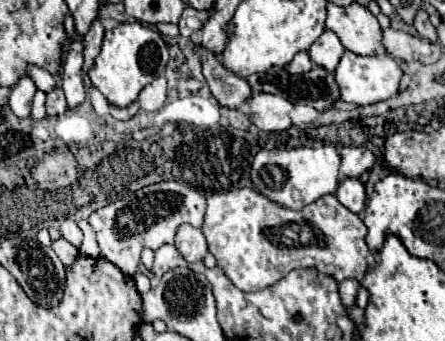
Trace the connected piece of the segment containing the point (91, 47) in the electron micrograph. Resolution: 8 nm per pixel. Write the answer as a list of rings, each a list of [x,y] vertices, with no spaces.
[[[95,20],[95,22],[91,24],[91,28],[89,28],[89,32],[85,34],[85,40],[83,40],[83,46],[85,46],[85,50],[83,50],[83,58],[85,58],[85,62],[83,62],[83,84],[85,84],[87,88],[91,86],[91,80],[89,80],[87,72],[89,72],[89,68],[93,66],[95,58],[97,58],[97,54],[99,54],[99,50],[101,50],[103,32],[105,32],[105,30],[103,30],[101,22]]]

